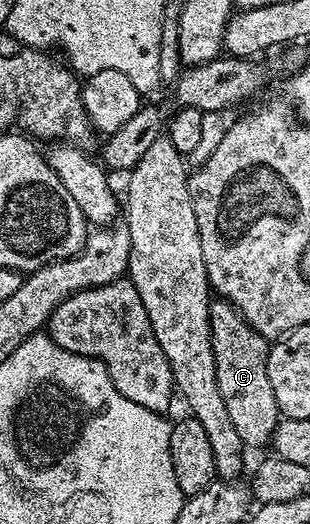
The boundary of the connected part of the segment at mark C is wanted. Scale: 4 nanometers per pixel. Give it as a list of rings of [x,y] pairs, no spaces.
[[[214,299],[210,302],[210,325],[212,351],[215,353],[216,383],[219,384],[224,407],[228,407],[228,416],[240,434],[243,446],[258,449],[261,445],[269,446],[274,439],[274,432],[280,420],[276,395],[272,391],[272,383],[268,379],[268,355],[271,342],[262,337],[252,326],[239,315],[238,308],[229,301]]]

